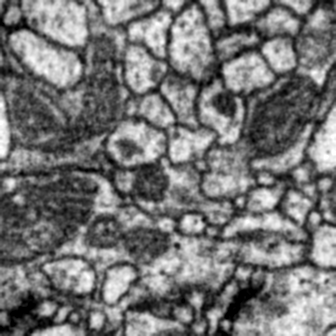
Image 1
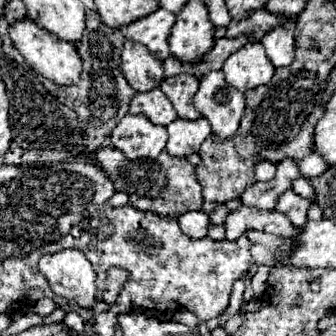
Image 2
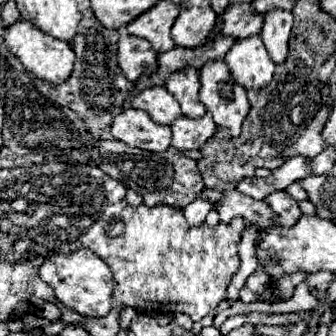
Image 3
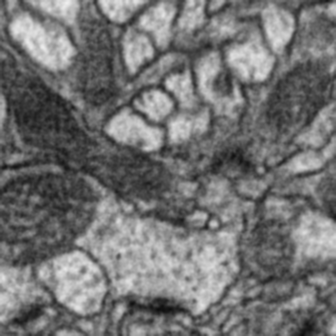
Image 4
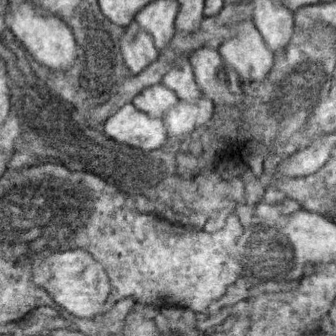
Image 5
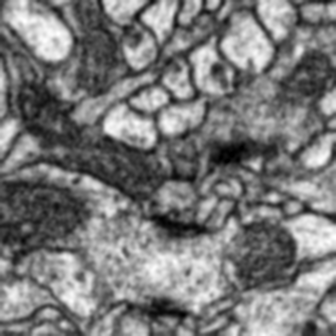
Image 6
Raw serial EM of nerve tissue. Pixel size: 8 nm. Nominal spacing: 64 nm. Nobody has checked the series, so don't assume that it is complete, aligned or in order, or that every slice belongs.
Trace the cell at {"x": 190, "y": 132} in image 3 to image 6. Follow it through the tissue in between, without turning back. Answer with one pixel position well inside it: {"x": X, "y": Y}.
{"x": 180, "y": 118}

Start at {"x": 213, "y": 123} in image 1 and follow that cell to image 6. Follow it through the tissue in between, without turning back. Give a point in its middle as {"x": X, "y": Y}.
{"x": 212, "y": 76}

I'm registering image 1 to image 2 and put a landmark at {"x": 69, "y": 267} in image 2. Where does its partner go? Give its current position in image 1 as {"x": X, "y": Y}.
{"x": 72, "y": 271}

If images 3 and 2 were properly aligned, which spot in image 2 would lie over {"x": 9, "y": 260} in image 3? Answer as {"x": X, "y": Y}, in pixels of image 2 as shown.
{"x": 5, "y": 256}

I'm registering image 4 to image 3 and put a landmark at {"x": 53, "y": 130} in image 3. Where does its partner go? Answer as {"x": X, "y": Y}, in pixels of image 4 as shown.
{"x": 56, "y": 128}

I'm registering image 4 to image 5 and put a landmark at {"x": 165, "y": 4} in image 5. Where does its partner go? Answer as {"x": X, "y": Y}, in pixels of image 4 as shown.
{"x": 167, "y": 2}

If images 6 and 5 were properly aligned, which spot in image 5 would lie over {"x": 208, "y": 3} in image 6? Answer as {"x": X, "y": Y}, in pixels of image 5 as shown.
{"x": 208, "y": 7}

